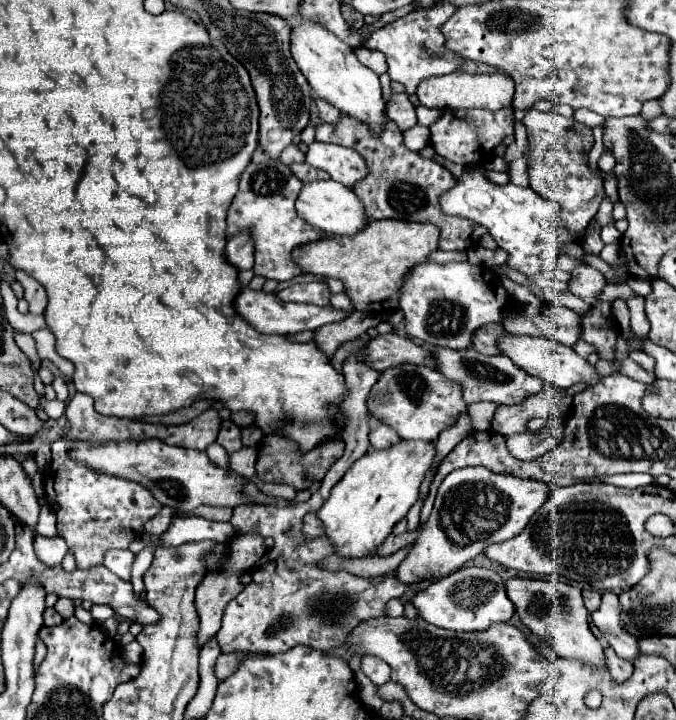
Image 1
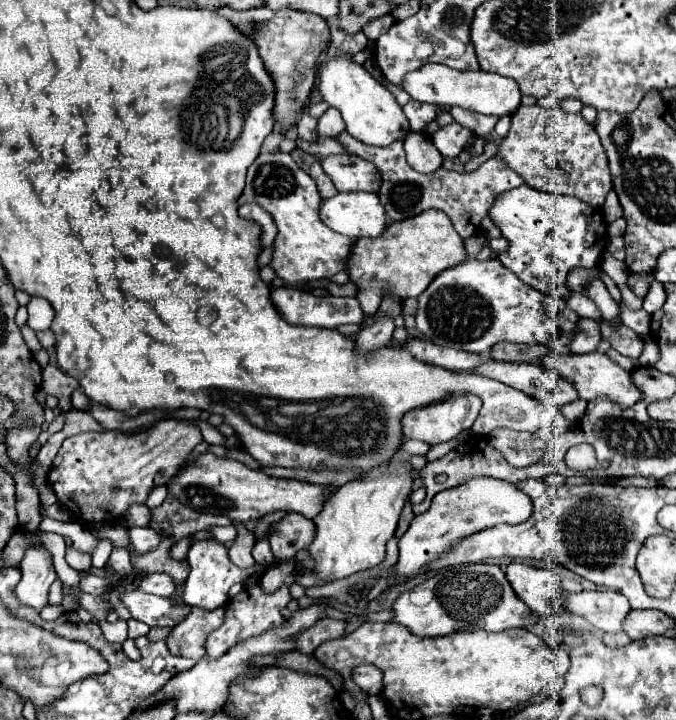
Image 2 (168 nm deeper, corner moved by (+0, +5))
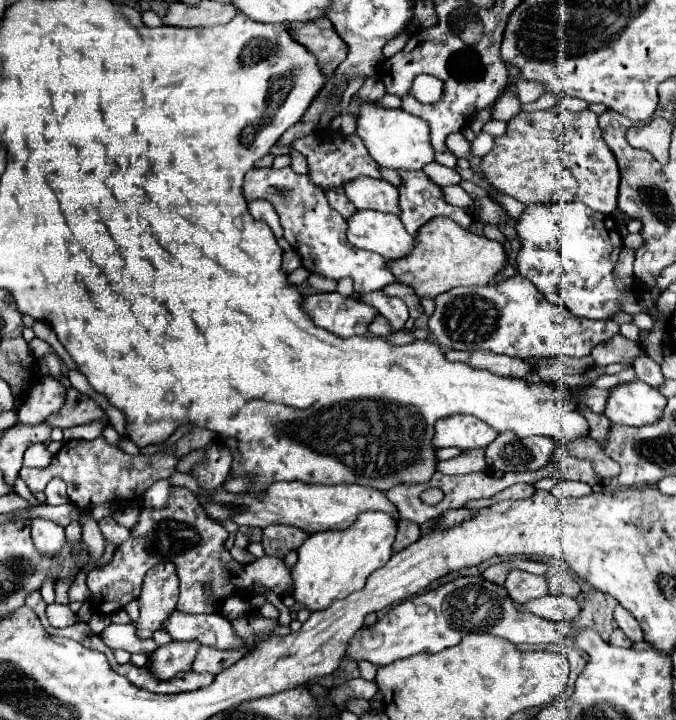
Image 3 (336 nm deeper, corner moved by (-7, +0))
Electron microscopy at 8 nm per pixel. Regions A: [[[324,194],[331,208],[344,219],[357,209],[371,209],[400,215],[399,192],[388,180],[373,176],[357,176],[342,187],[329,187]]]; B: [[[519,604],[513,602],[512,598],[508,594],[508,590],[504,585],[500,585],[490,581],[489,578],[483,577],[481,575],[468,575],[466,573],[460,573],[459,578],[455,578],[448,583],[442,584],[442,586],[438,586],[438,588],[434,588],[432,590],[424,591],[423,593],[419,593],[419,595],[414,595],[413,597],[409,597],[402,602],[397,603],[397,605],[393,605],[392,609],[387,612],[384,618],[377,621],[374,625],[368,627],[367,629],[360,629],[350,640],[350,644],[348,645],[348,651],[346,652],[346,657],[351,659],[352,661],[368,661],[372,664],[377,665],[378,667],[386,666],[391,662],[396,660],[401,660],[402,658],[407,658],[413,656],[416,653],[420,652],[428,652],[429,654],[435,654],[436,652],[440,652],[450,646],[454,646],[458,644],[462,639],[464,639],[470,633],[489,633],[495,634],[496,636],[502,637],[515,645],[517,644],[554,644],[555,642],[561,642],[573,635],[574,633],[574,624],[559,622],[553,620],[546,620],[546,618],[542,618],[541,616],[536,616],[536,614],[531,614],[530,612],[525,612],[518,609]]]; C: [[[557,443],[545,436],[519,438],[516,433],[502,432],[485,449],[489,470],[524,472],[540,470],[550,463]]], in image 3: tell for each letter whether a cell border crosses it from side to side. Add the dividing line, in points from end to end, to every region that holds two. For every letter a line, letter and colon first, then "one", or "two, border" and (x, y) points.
A: two, border (340, 187), (343, 189), (347, 199), (357, 208)
B: one
C: one

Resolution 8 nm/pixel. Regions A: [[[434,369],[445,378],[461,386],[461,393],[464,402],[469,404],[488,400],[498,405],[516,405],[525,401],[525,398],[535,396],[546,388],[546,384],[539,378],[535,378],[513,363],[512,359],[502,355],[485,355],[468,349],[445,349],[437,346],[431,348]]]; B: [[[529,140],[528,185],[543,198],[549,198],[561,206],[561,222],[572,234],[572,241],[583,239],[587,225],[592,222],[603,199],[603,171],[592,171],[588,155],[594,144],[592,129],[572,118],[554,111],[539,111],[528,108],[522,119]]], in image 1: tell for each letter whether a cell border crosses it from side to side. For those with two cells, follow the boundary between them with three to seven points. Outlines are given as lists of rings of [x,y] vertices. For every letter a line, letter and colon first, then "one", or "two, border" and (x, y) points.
A: one
B: one

